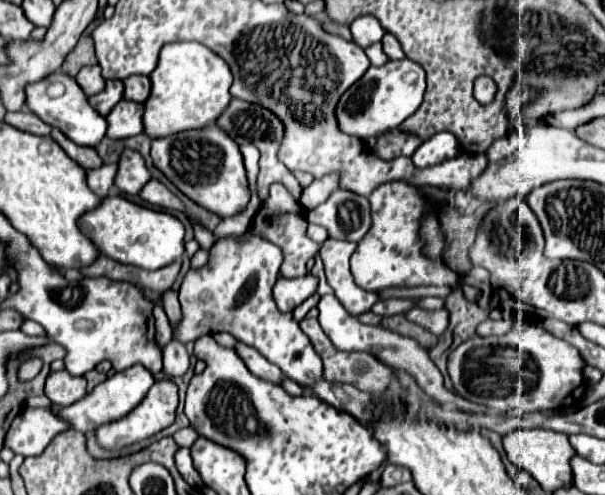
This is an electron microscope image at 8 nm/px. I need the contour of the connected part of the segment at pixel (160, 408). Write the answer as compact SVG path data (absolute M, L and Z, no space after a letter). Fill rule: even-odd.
M171 380L155 382L153 388L149 390L149 396L137 408L133 408L133 412L129 412L129 416L121 418L121 420L115 420L115 422L109 422L109 424L105 424L105 426L95 430L97 444L101 448L105 448L105 450L115 450L117 452L117 450L121 450L125 446L131 446L135 442L147 440L153 434L157 434L163 428L173 424L175 410L177 410L177 386Z

